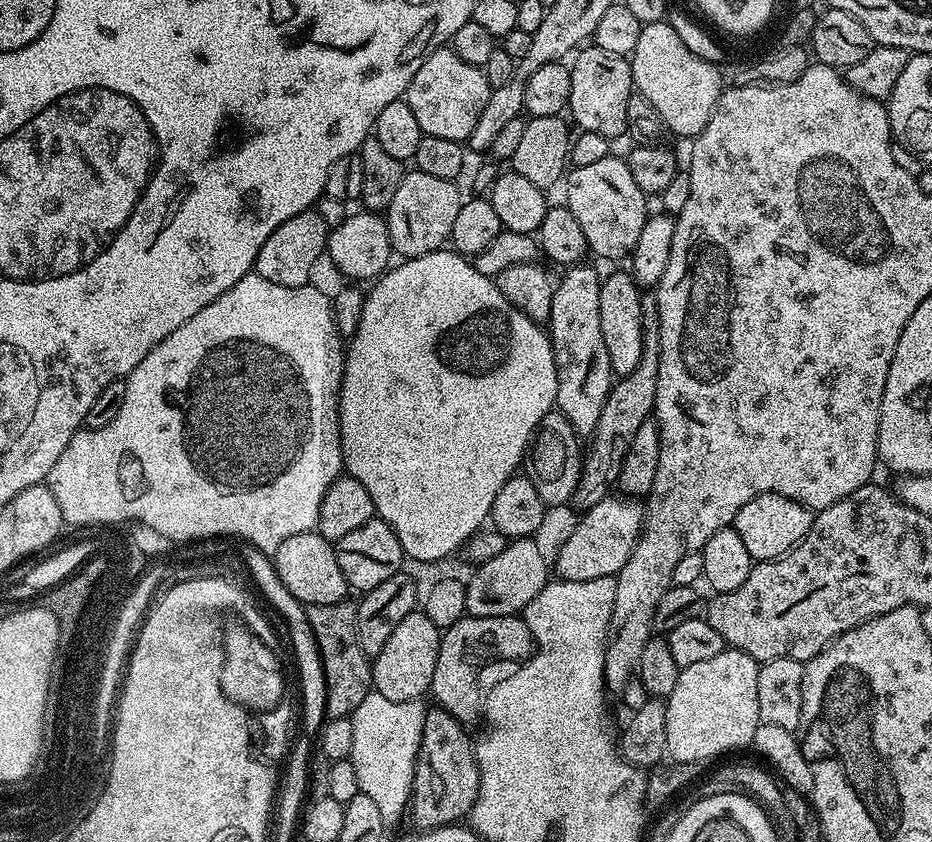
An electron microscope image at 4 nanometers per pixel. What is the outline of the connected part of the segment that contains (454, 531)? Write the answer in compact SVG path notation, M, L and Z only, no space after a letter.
M441 250L405 259L397 268L389 267L369 288L372 289L367 289L358 330L347 341L344 354L344 377L340 383L338 401L343 471L362 482L366 494L370 494L375 515L385 520L394 534L398 534L398 542L402 542L402 550L409 561L444 560L451 552L459 553L468 539L485 527L492 514L494 498L498 498L498 490L502 490L508 479L517 475L519 468L516 467L519 464L521 467L536 429L553 411L558 374L554 366L552 339L537 321L518 311L496 289L493 277L478 274L475 263L469 262L455 250Z

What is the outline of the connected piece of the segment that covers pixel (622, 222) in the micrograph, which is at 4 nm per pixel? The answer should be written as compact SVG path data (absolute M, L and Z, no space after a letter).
M609 154L590 166L572 168L566 176L567 184L566 206L578 218L582 234L586 234L589 253L604 260L620 260L623 256L625 259L634 250L634 242L638 242L638 234L642 234L642 226L650 215L649 201L634 186L627 159L619 160L616 154Z

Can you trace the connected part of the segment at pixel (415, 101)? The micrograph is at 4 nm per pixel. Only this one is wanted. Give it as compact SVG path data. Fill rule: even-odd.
M451 47L435 48L424 59L422 66L418 66L418 74L414 74L406 93L410 110L414 110L414 118L418 118L421 133L434 138L467 141L474 126L478 126L478 117L482 115L482 110L486 110L486 102L492 93L484 74L484 68L462 62Z

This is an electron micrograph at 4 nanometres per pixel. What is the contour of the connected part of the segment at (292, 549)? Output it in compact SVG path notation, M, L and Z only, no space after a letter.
M313 530L294 534L294 538L286 538L282 546L274 553L274 563L278 570L278 578L282 578L282 586L294 594L301 604L333 604L345 599L350 589L342 574L342 566L338 566L338 558L333 541L322 538Z

